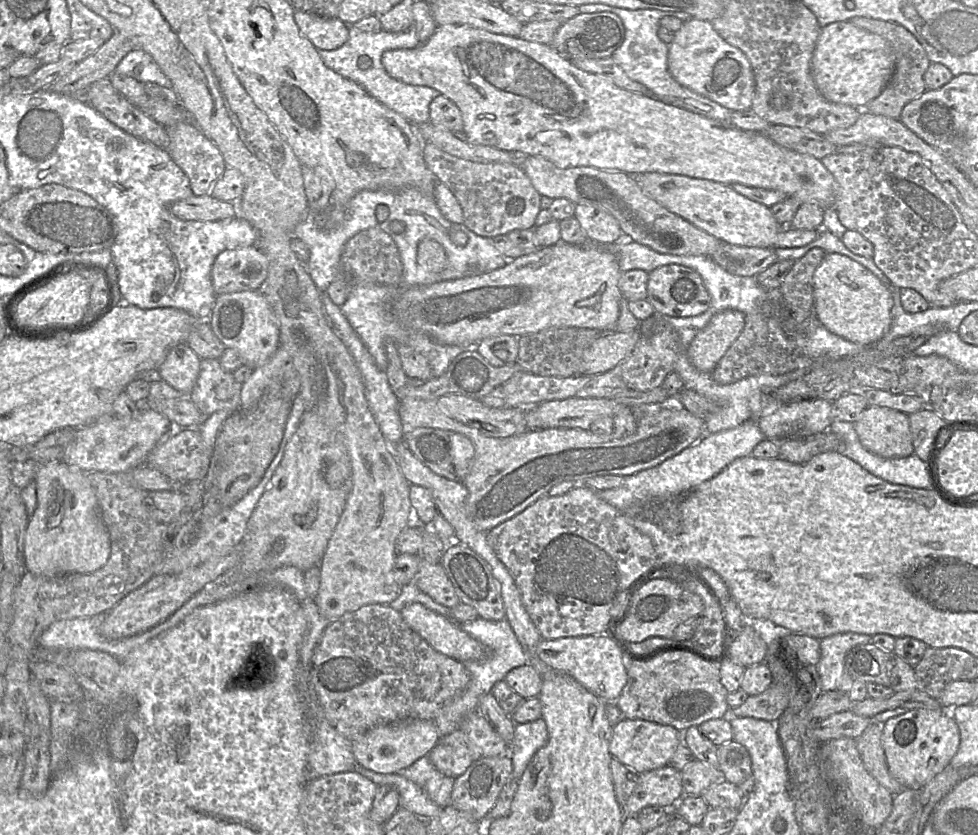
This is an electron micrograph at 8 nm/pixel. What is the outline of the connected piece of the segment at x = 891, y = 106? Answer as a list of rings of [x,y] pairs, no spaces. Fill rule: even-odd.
[[[853,17],[848,21],[887,40],[893,49],[896,59],[895,71],[888,84],[877,97],[869,101],[860,110],[863,109],[871,114],[899,119],[902,108],[927,90],[924,83],[924,74],[931,62],[924,48],[913,34],[899,24],[869,17]]]

